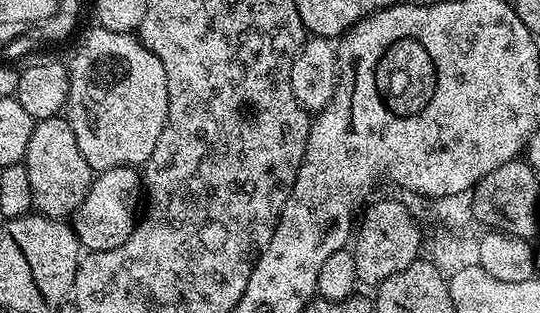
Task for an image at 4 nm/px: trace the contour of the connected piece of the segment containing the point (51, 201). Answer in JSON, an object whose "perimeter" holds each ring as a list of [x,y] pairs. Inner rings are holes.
{"perimeter":[[[66,117],[40,119],[36,122],[33,137],[29,137],[25,166],[29,173],[32,208],[38,214],[48,215],[50,219],[66,220],[74,216],[91,188],[93,172],[81,149],[77,149],[77,137]]]}

